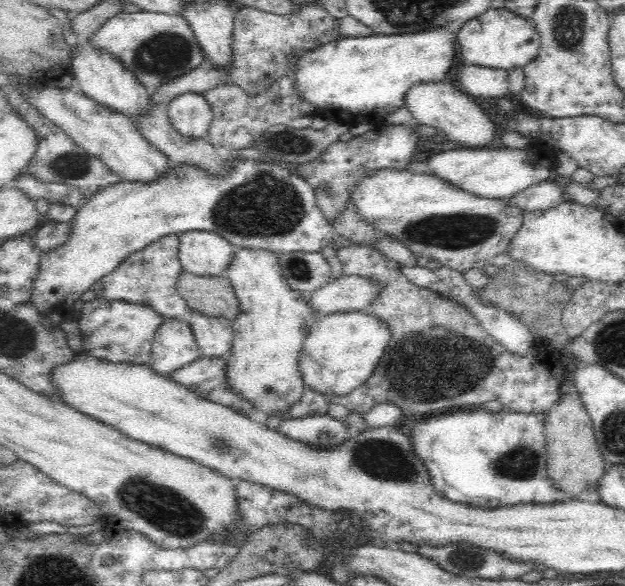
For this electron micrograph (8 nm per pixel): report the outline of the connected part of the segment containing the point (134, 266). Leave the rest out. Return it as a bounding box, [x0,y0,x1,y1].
[92,234,186,319]

